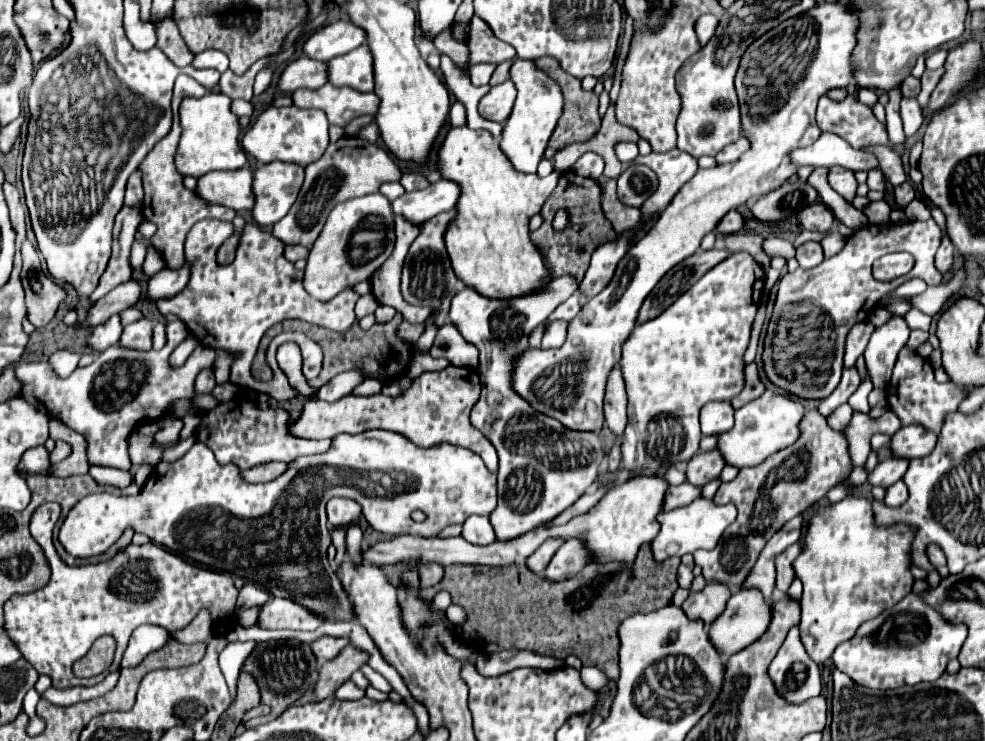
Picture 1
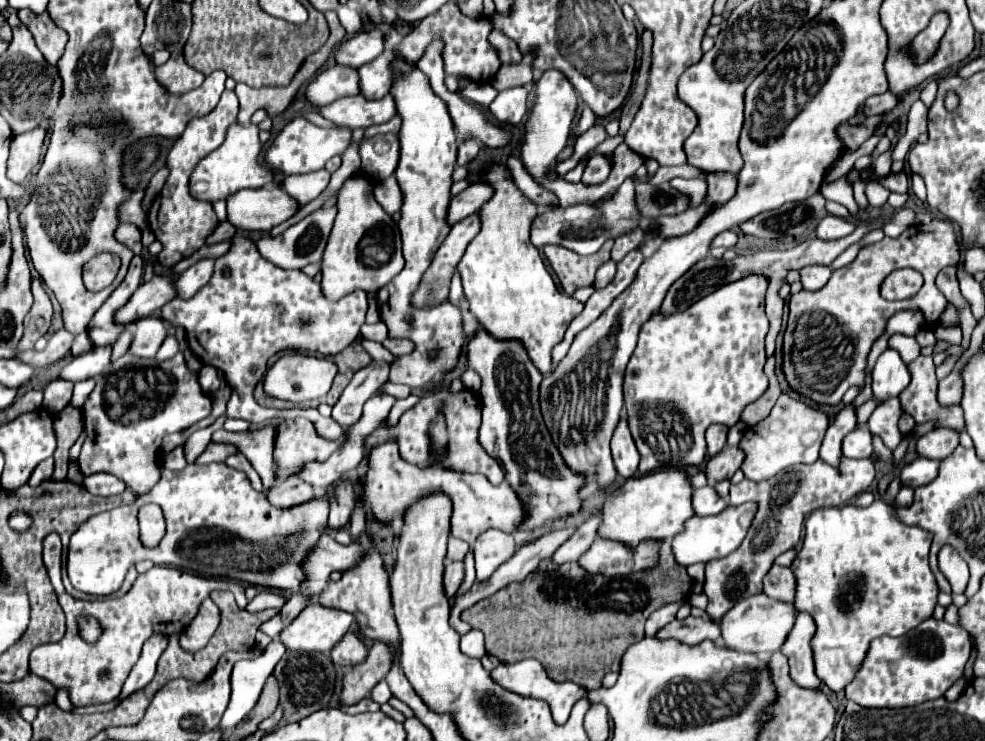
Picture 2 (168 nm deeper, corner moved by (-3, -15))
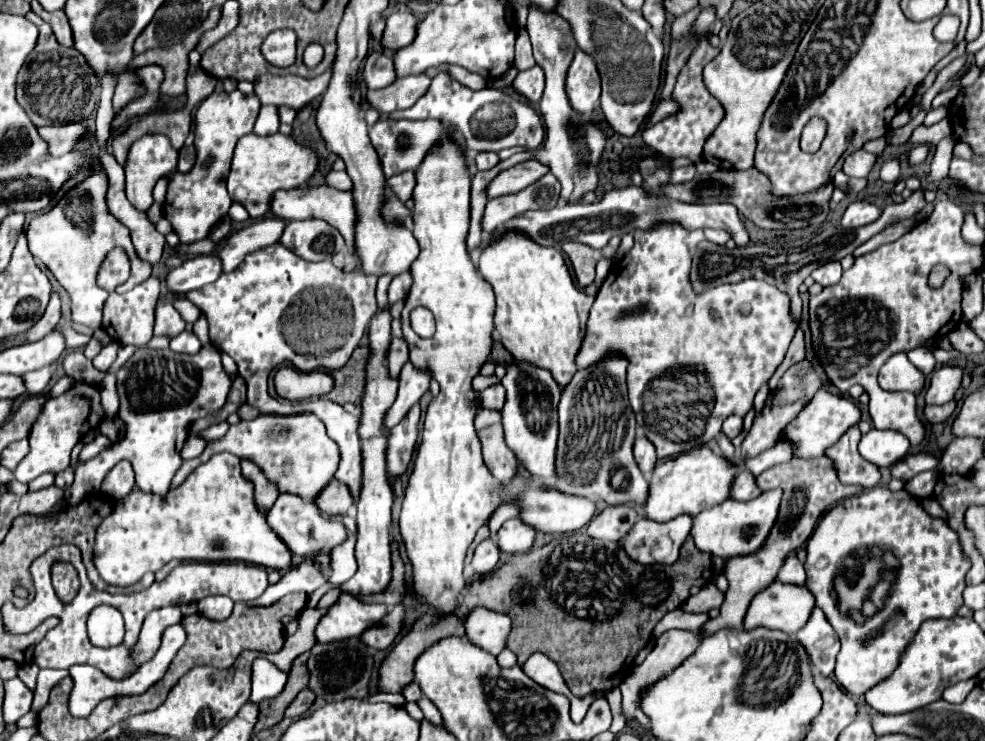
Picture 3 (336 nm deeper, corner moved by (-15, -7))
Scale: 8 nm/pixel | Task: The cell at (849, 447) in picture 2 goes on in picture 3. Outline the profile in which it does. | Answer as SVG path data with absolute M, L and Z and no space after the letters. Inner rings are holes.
M870 429L860 439L860 455L878 467L894 465L908 453L908 449L910 449L908 437L892 429L886 431Z

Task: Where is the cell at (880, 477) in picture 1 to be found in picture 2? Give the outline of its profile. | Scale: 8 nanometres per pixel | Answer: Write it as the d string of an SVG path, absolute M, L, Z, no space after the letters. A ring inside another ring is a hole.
M918 457L914 463L906 465L900 471L902 485L920 487L920 485L926 485L926 483L932 483L932 479L936 479L936 475L938 475L938 469L940 469L940 461Z

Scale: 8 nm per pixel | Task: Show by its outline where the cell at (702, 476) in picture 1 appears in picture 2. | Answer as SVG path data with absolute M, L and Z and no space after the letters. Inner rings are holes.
M724 447L718 455L710 457L706 463L706 477L710 483L722 481L722 479L732 479L732 475L740 469L744 461L744 451L740 447Z

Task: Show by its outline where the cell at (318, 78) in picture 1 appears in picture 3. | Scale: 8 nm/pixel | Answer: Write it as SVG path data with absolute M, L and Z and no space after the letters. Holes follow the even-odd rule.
M372 51L366 57L366 63L362 67L362 81L368 89L380 89L386 87L396 79L392 71L392 59L390 55L384 55L380 51Z

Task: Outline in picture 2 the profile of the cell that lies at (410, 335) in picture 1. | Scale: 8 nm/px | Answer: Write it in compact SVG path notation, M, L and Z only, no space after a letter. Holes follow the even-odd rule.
M386 339L382 343L394 357L400 357L400 355L406 355L412 351L412 343L410 341L396 341L396 339Z

